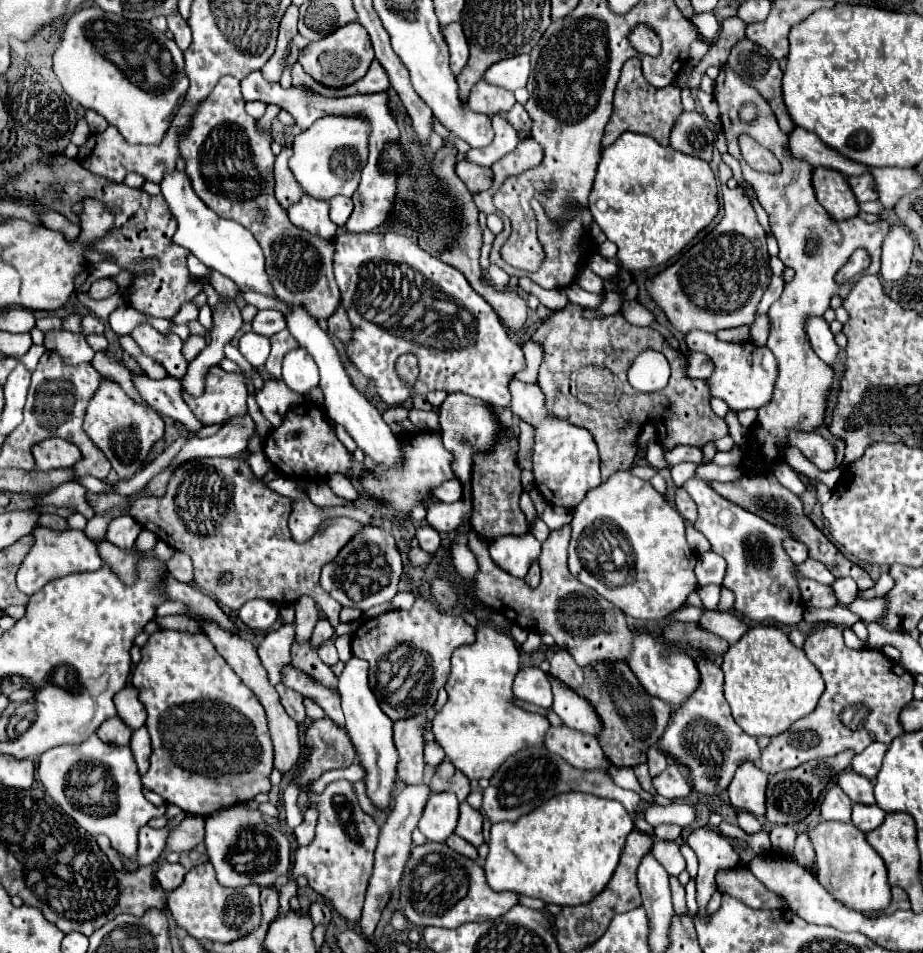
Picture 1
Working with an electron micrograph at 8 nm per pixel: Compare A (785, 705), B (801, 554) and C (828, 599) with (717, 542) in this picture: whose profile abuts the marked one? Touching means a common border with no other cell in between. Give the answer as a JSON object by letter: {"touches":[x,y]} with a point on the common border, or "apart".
{"A":{"touches":[772,623]},"B":{"touches":[789,554]},"C":{"touches":[809,579]}}

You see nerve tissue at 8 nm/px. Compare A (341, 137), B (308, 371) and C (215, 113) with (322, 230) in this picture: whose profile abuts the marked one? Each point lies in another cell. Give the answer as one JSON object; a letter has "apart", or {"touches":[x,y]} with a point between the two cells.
{"A":{"touches":[316,197]},"B":"apart","C":{"touches":[305,229]}}

